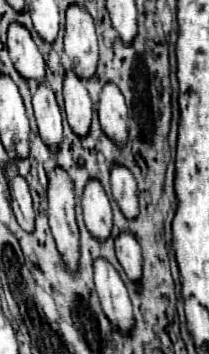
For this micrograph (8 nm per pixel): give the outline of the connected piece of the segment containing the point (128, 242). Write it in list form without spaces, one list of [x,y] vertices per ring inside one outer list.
[[[121,231],[115,239],[115,251],[121,267],[131,281],[141,277],[141,245],[129,231]]]

